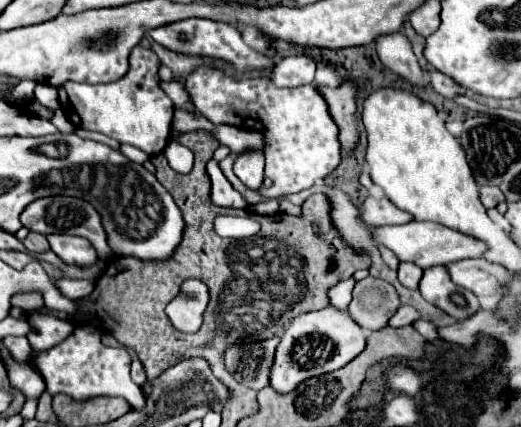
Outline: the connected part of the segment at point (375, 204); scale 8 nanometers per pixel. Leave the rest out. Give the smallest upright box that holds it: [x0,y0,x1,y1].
[359,197,413,227]

